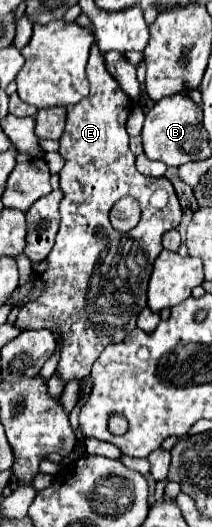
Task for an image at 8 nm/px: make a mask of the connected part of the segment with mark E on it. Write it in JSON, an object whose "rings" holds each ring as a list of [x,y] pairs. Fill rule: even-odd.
{"rings":[[[92,44],[90,60],[86,66],[90,80],[90,96],[76,106],[68,106],[66,130],[60,138],[60,154],[66,160],[66,166],[60,170],[60,188],[64,198],[60,202],[60,232],[56,244],[48,254],[48,268],[40,276],[44,290],[38,298],[30,300],[20,308],[16,326],[20,330],[50,330],[60,338],[60,362],[56,376],[62,384],[70,380],[80,380],[90,374],[92,364],[108,344],[122,342],[130,330],[136,328],[136,318],[146,306],[146,288],[152,274],[152,264],[162,252],[162,234],[176,228],[182,218],[182,208],[176,196],[176,190],[168,178],[148,178],[136,170],[136,156],[128,148],[126,120],[130,116],[130,98],[120,88],[116,78],[106,68],[106,56],[100,52],[98,44]],[[124,196],[140,200],[142,218],[140,224],[126,234],[120,234],[112,228],[108,212]]]}

